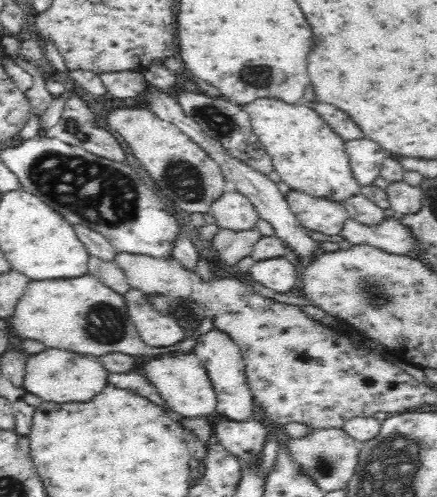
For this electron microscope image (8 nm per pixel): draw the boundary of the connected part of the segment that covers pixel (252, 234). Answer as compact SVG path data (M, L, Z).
M220 228L210 241L217 252L216 257L229 267L237 266L244 257L252 255L253 244L261 237L257 228L245 231L231 231Z

